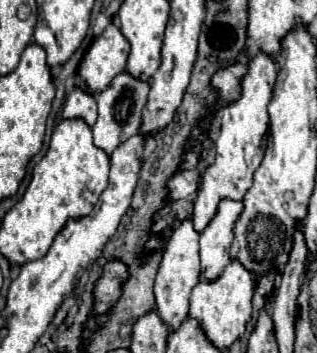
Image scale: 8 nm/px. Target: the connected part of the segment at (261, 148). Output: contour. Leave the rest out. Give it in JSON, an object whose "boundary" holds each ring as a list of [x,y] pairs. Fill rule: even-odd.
{"boundary":[[[263,52],[257,54],[255,58],[249,60],[249,72],[243,78],[243,90],[237,102],[225,106],[219,114],[221,118],[221,130],[219,138],[215,138],[217,146],[217,156],[215,162],[203,172],[201,186],[199,186],[199,196],[195,200],[195,212],[193,212],[193,228],[197,232],[203,232],[207,224],[213,220],[217,214],[219,202],[221,200],[243,200],[245,192],[253,184],[253,172],[259,168],[263,154],[265,154],[265,144],[267,144],[267,130],[269,130],[269,114],[267,106],[273,94],[273,84],[277,76],[277,64]],[[253,146],[253,156],[247,158],[247,148]]]}

